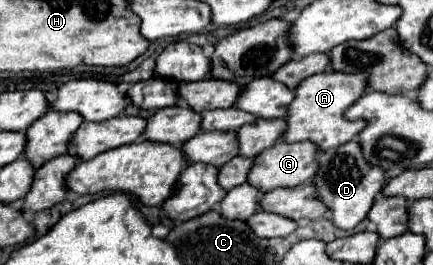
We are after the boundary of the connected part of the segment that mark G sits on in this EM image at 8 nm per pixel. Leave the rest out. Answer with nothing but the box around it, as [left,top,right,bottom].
[247,142,317,192]

